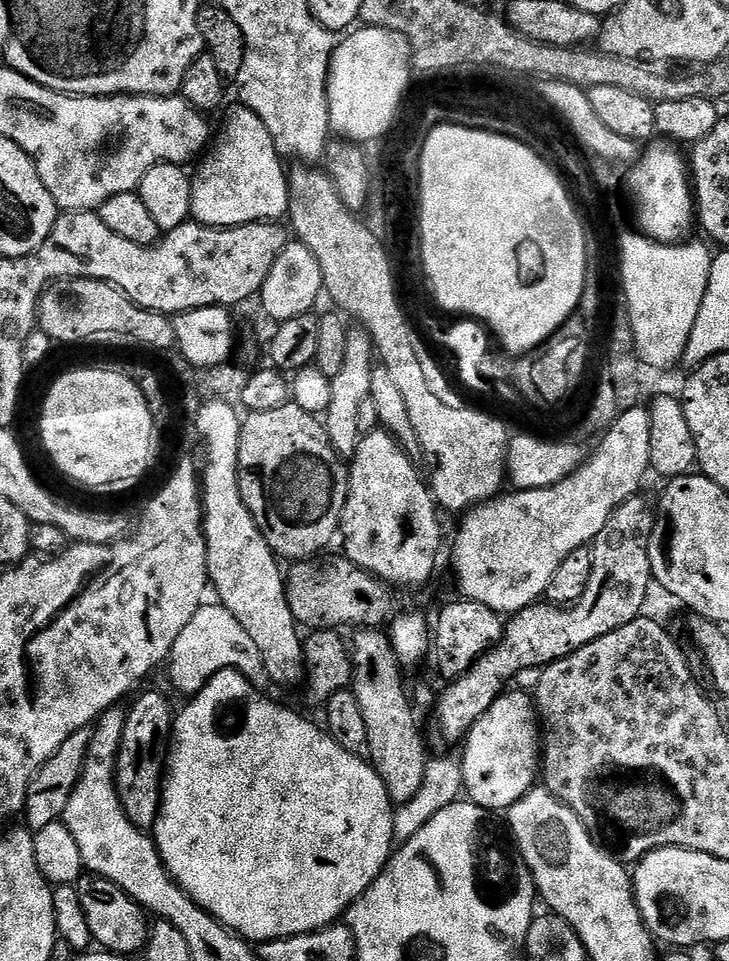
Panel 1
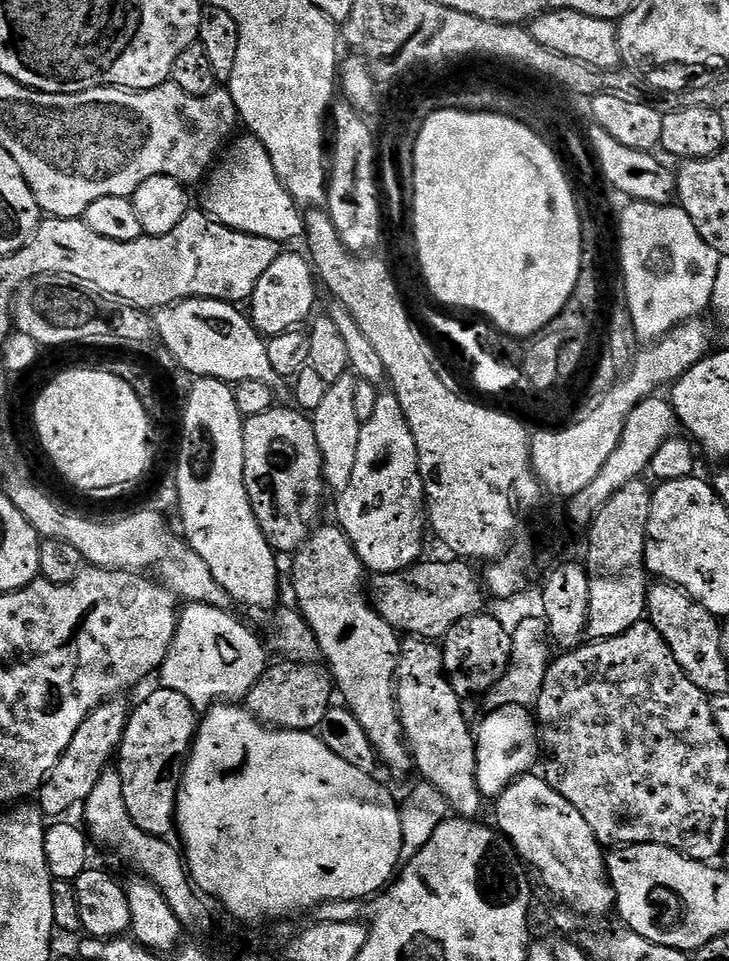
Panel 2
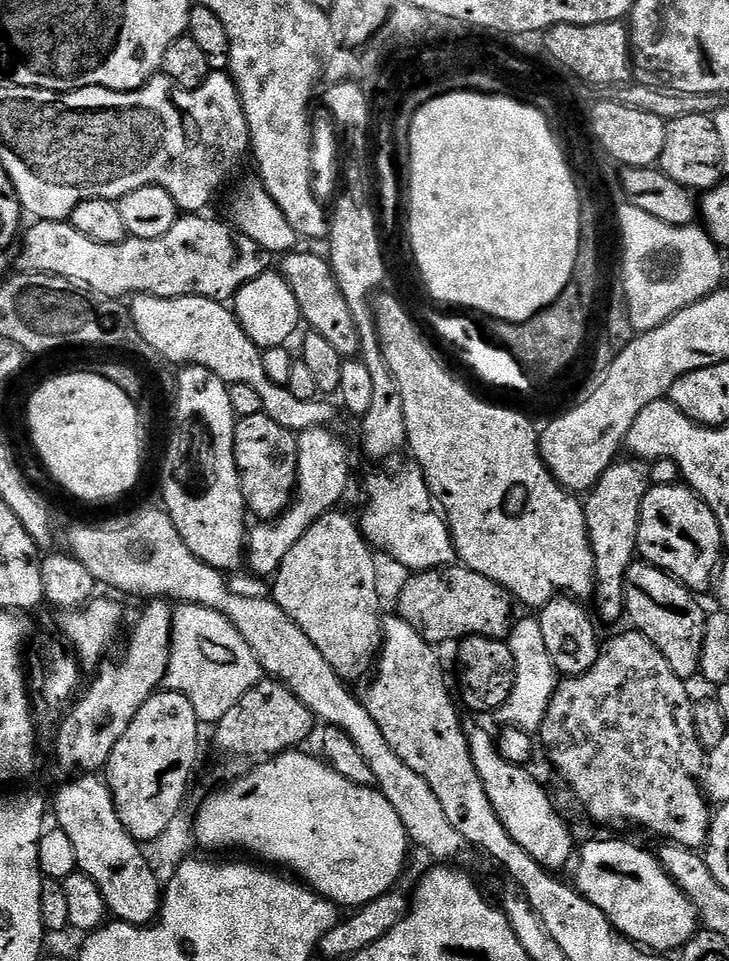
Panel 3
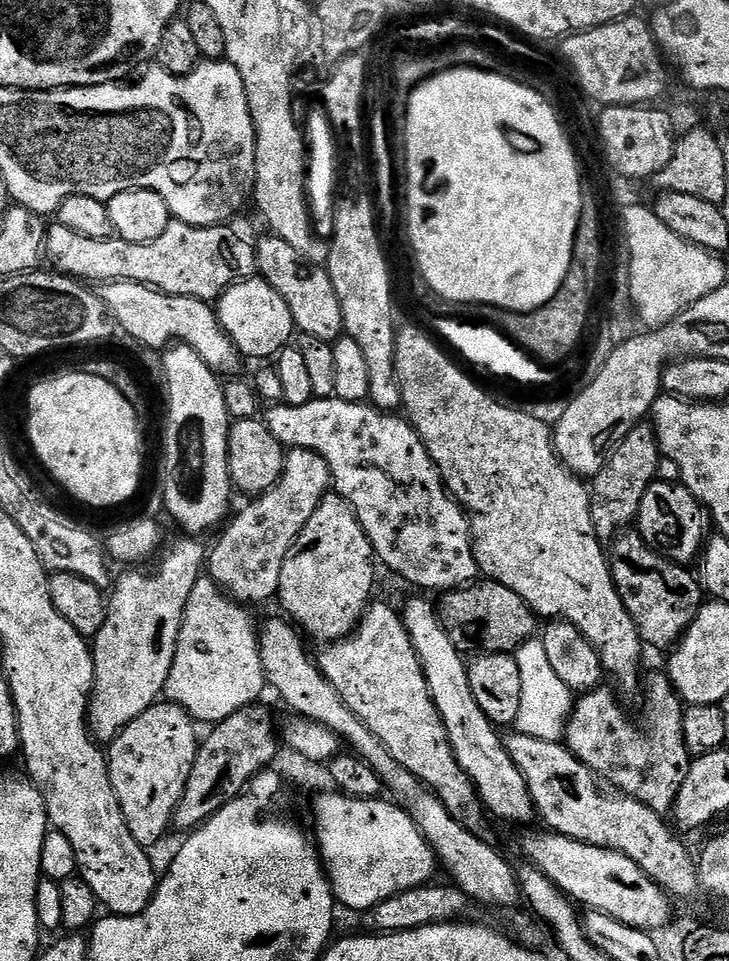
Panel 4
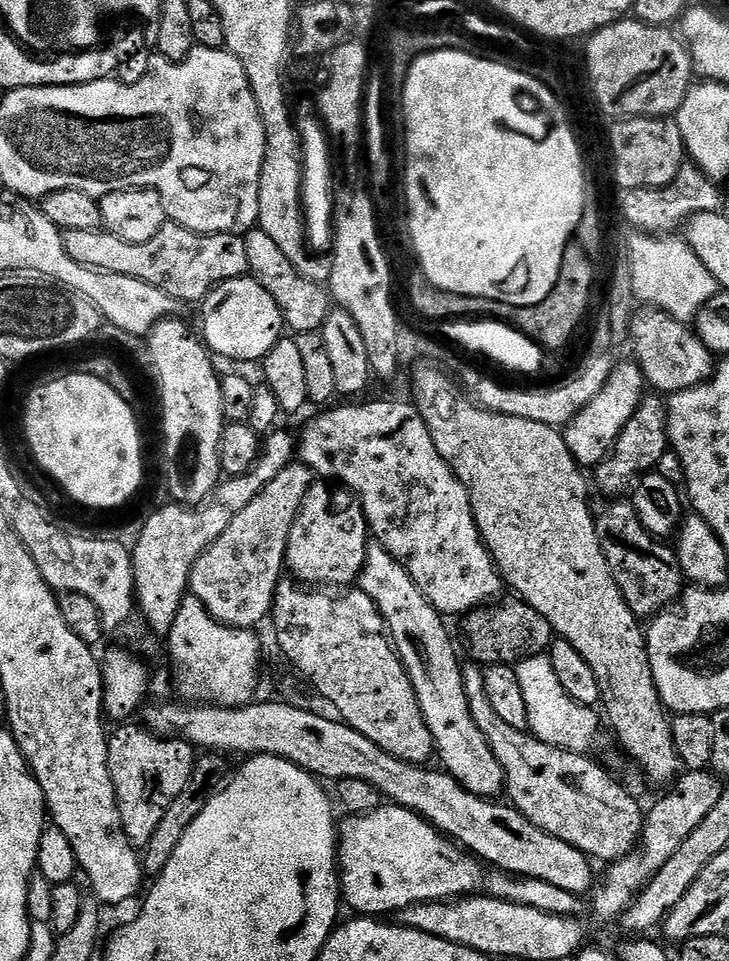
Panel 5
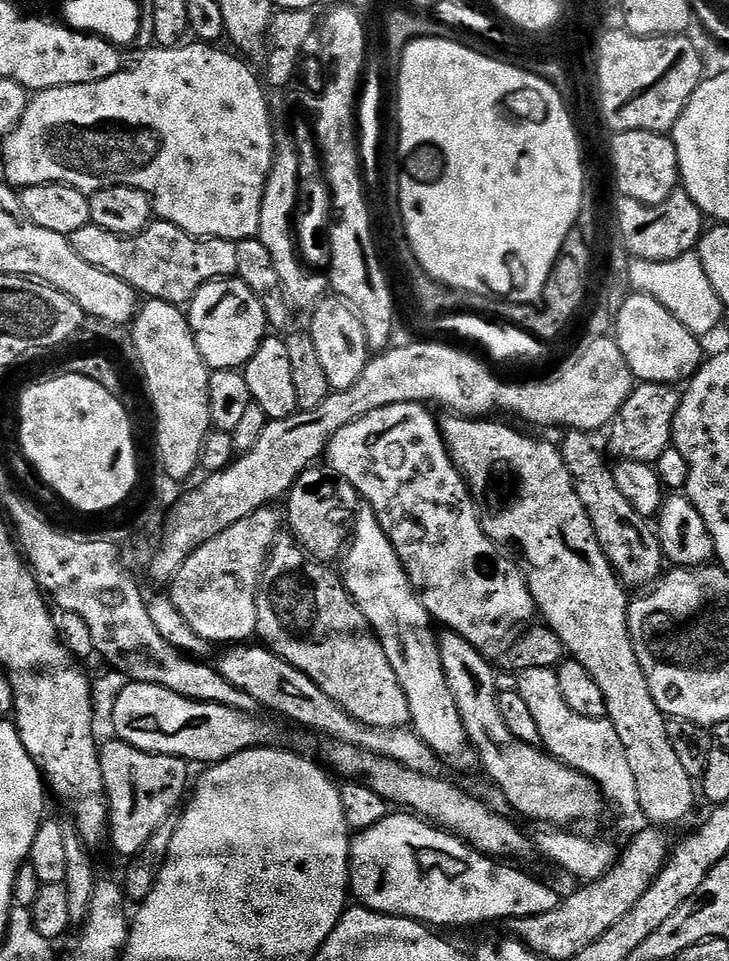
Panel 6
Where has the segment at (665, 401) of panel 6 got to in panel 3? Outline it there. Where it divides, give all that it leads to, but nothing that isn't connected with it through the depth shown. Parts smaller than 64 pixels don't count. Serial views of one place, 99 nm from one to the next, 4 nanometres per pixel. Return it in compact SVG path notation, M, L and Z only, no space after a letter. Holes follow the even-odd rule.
M617 458L598 478L598 482L587 493L582 504L582 515L588 527L588 542L596 559L595 611L600 611L599 619L612 624L624 611L624 579L628 568L638 556L636 539L638 522L642 510L642 498L652 489L652 465L639 458Z

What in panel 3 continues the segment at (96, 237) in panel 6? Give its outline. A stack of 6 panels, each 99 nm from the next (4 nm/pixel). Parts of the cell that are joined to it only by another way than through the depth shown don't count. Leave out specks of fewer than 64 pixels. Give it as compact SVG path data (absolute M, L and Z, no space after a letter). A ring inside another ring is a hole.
M184 214L162 234L162 238L146 238L137 240L129 238L117 244L103 244L86 238L71 222L58 220L36 220L33 228L23 233L24 245L20 248L20 257L14 264L20 272L41 272L51 276L61 276L73 280L75 284L84 284L98 294L106 294L113 298L131 298L133 296L157 296L158 298L182 298L197 296L228 302L235 297L246 282L258 278L258 274L266 271L266 253L254 242L254 238L246 238L233 228L231 223L211 220L208 214Z

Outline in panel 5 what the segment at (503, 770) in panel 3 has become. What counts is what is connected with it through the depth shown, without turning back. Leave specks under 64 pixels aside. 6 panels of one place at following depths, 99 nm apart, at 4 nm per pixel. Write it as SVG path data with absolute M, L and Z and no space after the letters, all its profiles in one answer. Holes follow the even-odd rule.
M375 542L369 543L366 560L362 566L362 570L360 571L358 588L359 591L366 594L366 598L370 598L370 602L374 602L374 606L378 606L378 610L382 614L384 626L392 641L392 646L396 649L396 653L400 655L402 666L406 670L406 674L414 686L414 694L418 698L418 706L422 710L422 718L426 722L426 726L432 735L432 746L435 755L438 757L438 760L440 756L441 762L444 763L441 764L443 771L447 772L448 775L453 776L454 779L457 780L457 782L460 783L465 790L467 790L467 792L473 792L476 796L482 796L485 798L499 797L499 792L501 795L501 793L505 791L504 771L498 762L498 758L494 758L494 750L490 750L490 746L486 742L486 738L482 734L482 730L478 730L478 726L474 726L474 718L470 714L470 706L468 705L468 699L466 698L466 686L462 686L462 660L459 660L459 658L456 657L456 648L452 645L452 636L448 633L447 626L444 625L447 624L445 617L441 616L439 610L437 610L437 608L435 608L435 606L425 598L422 594L422 590L418 590L418 586L414 586L414 578L410 578L410 574L406 574L404 567L402 567L401 564L394 557L392 557L384 547L382 547L381 544Z

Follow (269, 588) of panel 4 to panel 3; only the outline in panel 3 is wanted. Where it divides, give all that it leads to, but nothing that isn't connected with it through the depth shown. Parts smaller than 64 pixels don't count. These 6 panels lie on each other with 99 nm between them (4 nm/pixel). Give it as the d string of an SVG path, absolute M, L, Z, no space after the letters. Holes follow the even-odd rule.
M331 427L307 428L302 430L296 437L298 442L298 474L296 475L296 491L294 499L285 512L277 516L275 520L267 522L256 522L251 525L246 537L246 564L252 567L260 576L275 577L276 571L280 568L282 558L290 554L290 550L301 540L302 534L322 518L322 514L333 511L336 504L348 492L348 479L352 476L352 464L348 461L348 448L344 440L336 432L331 432Z

